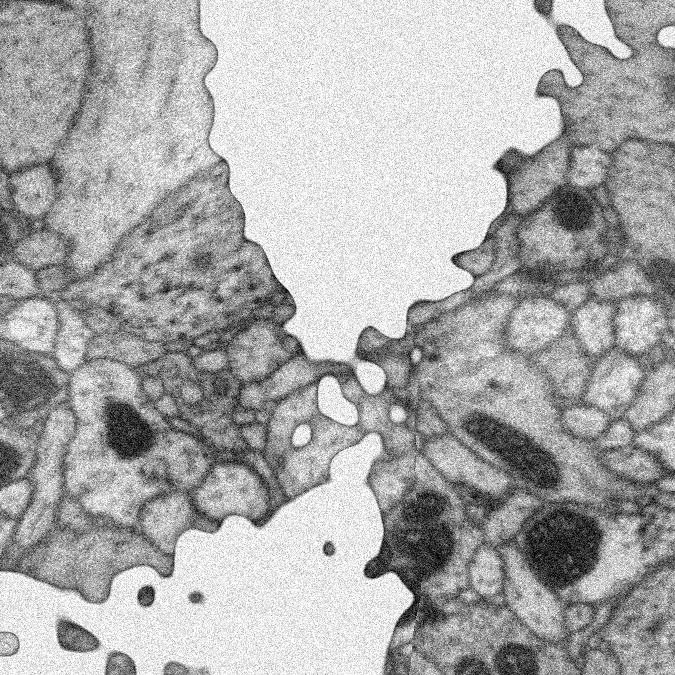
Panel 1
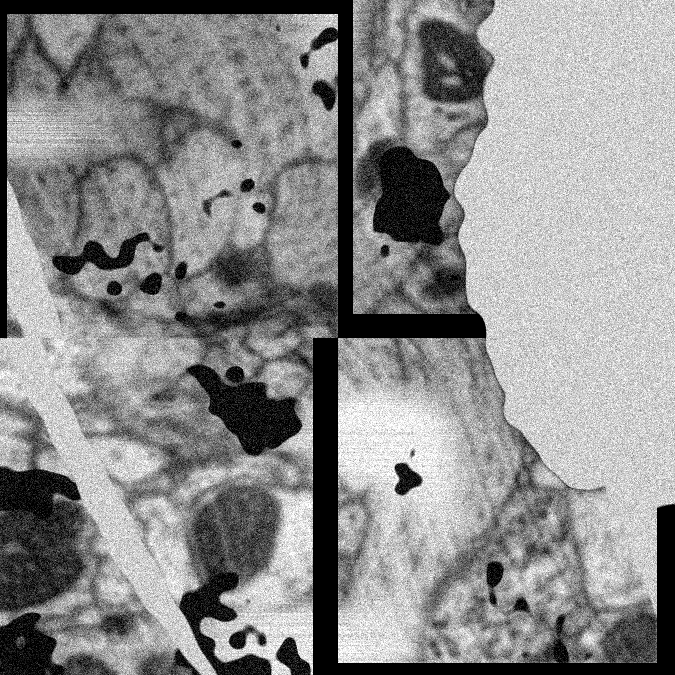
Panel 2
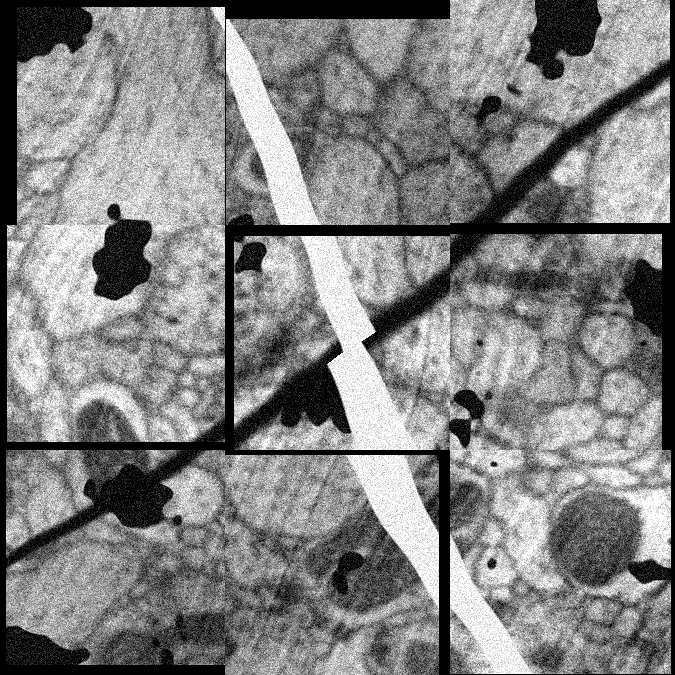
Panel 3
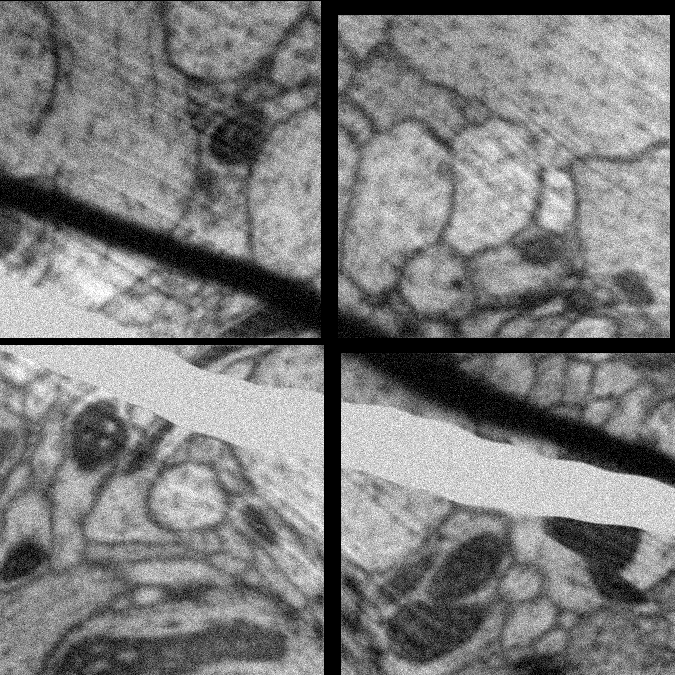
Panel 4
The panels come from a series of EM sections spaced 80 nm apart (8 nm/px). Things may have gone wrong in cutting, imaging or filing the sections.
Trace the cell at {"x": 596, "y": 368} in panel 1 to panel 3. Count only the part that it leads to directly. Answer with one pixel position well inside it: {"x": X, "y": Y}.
{"x": 623, "y": 392}

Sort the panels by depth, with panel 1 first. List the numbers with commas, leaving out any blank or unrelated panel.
1, 2, 3, 4

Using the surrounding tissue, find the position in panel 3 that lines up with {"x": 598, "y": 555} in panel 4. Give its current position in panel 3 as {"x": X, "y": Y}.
{"x": 591, "y": 562}

